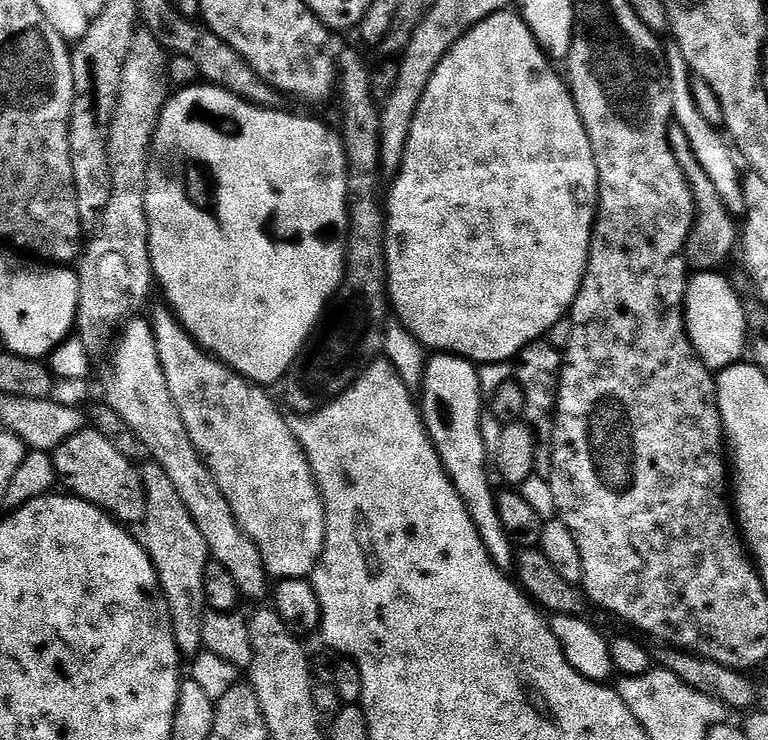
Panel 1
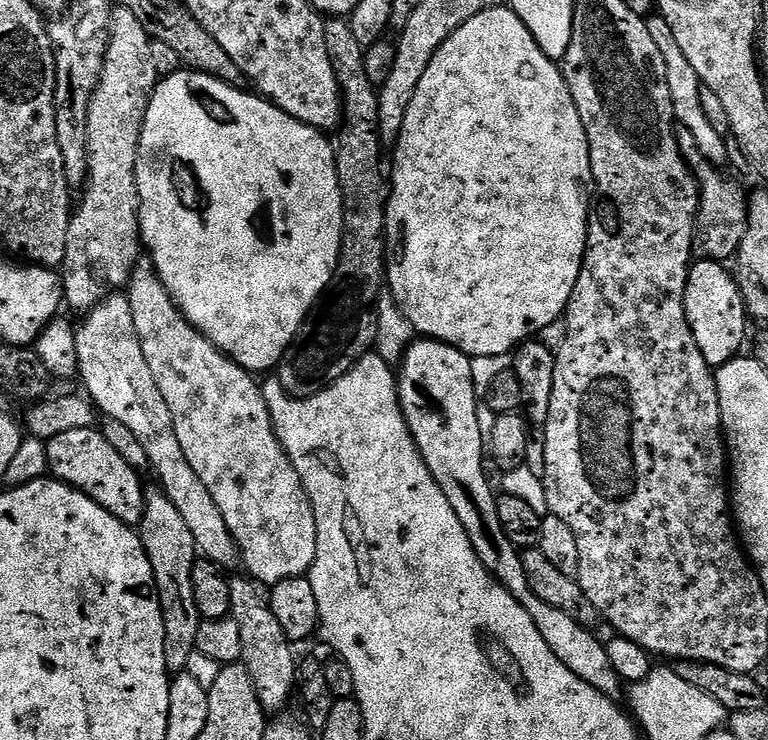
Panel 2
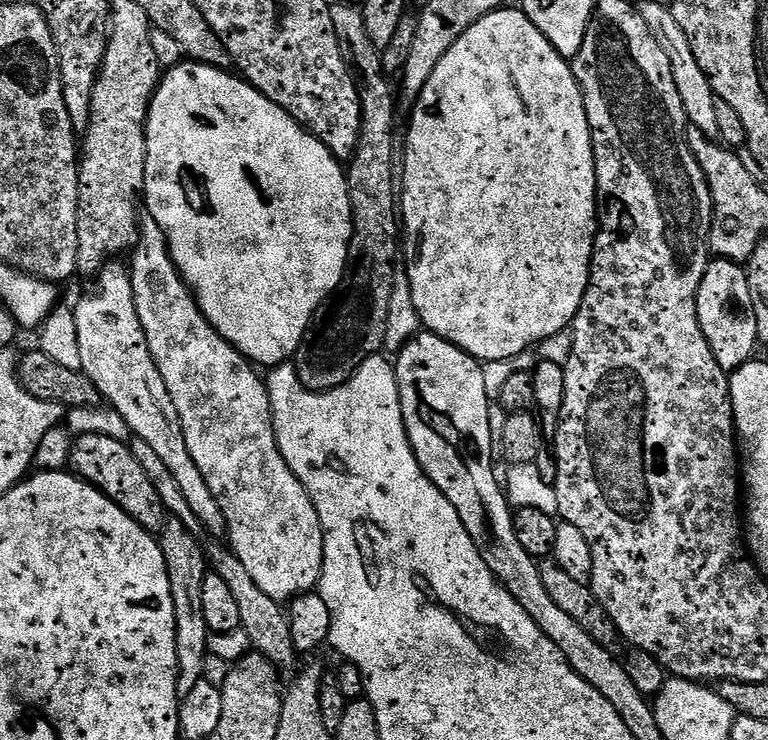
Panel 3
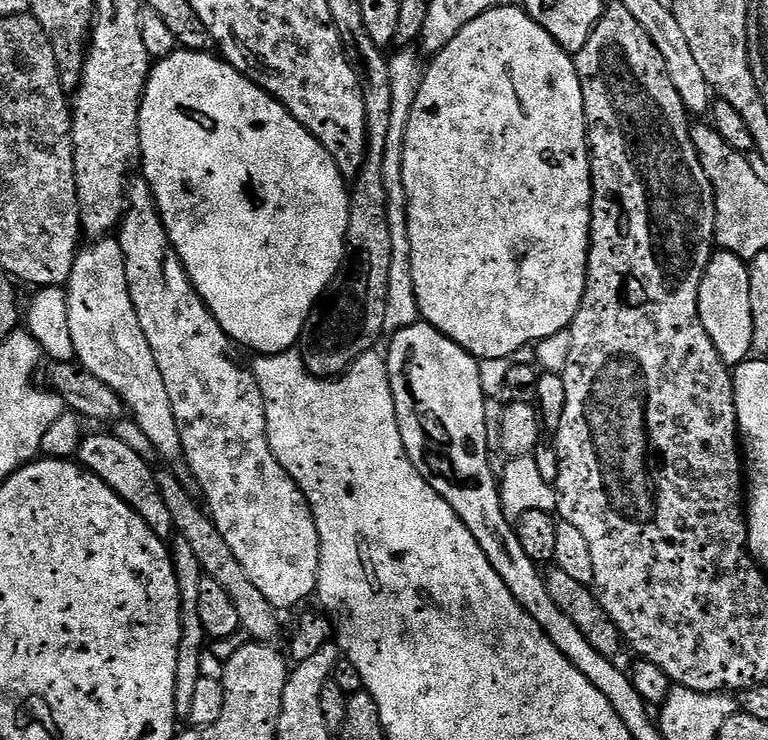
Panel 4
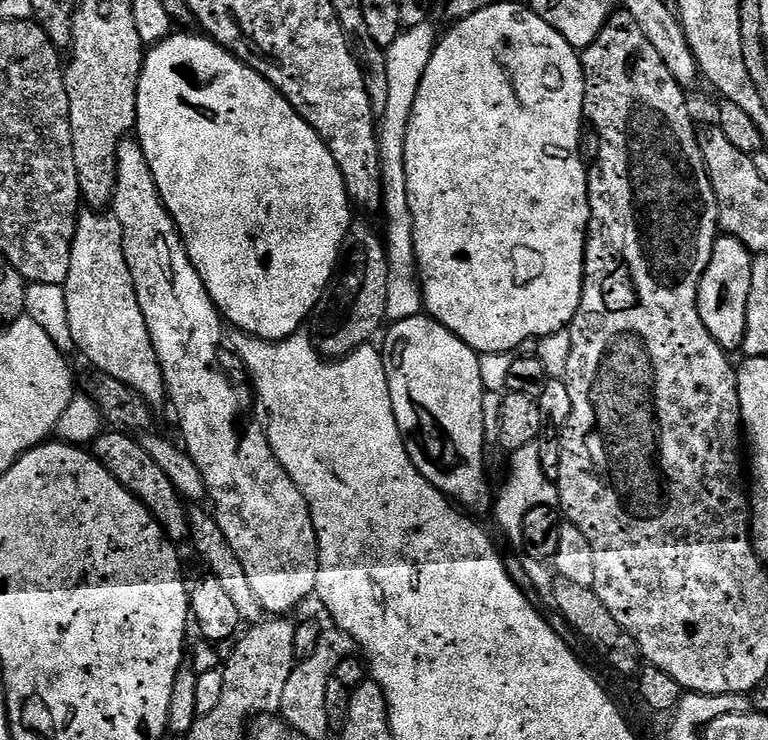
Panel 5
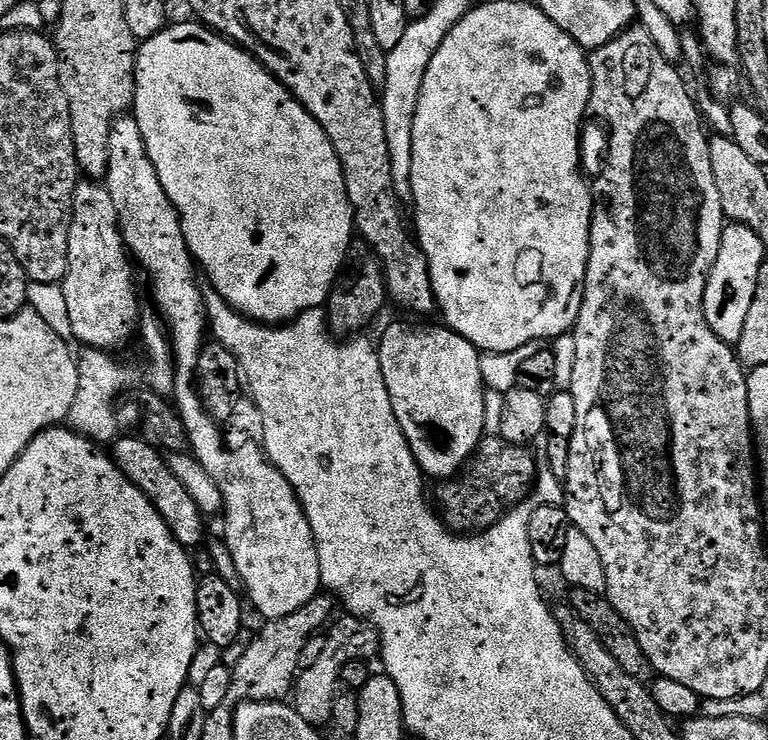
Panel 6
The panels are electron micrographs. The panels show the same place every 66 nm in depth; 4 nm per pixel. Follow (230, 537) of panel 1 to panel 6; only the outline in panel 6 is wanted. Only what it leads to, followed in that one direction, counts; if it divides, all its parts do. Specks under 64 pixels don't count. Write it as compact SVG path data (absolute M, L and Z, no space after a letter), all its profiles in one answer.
M87 178L81 179L74 190L74 202L72 203L72 221L70 222L70 242L68 243L68 269L62 281L64 290L67 313L70 316L70 326L73 327L73 337L78 341L81 340L81 345L84 348L98 348L101 350L116 350L112 348L120 348L127 342L138 328L138 304L136 302L136 284L132 281L132 268L134 269L133 261L128 255L128 249L124 247L124 239L120 233L120 223L118 222L118 210L114 210L114 198L110 198L107 187L103 183L93 182Z

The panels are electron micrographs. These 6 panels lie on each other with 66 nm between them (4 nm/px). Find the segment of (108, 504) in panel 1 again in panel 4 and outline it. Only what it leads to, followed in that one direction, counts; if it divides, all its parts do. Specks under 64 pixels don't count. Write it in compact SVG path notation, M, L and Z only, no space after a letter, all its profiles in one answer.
M96 431L100 432L94 433L93 436L85 435L81 439L75 459L83 468L102 478L102 482L106 482L106 486L110 486L110 490L114 490L118 498L125 500L147 522L150 530L154 530L160 540L171 541L176 530L174 518L170 518L170 510L162 499L162 490L156 481L153 465L134 454L134 450L126 446L126 442L118 442L118 438L111 431Z

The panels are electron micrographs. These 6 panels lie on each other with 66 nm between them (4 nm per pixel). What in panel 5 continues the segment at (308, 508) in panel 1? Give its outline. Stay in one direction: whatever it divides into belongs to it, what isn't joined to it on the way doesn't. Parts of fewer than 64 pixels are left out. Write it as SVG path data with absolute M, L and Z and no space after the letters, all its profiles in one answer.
M125 138L118 146L116 188L112 191L110 212L122 230L126 266L130 266L134 294L138 296L142 318L146 318L150 342L158 354L167 399L170 404L172 400L176 416L180 419L182 447L194 466L198 466L207 499L212 499L211 511L218 526L222 526L222 534L226 534L226 542L234 546L234 554L238 554L238 562L242 562L242 570L246 570L246 578L258 602L262 602L265 613L292 614L288 612L294 611L307 596L315 593L318 582L320 544L316 540L312 515L306 498L302 498L302 490L298 490L290 474L282 470L268 441L267 431L263 427L248 428L240 436L240 392L216 369L216 351L220 348L225 325L198 270L194 270L186 254L184 240L172 221L172 215L158 194L154 174L150 174L139 139Z

